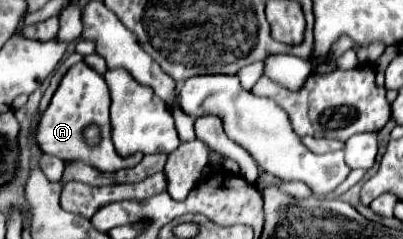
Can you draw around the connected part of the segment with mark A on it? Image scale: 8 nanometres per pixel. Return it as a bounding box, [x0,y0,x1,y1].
[36,61,144,171]

